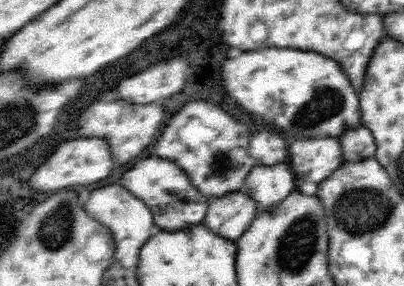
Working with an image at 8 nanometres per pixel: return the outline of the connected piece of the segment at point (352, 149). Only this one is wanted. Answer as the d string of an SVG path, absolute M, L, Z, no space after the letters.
M363 124L346 129L340 137L344 161L369 158L376 154L376 142L372 130Z

